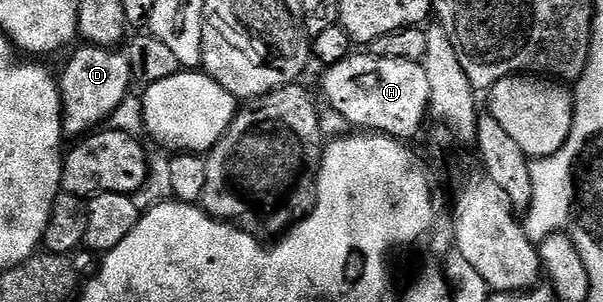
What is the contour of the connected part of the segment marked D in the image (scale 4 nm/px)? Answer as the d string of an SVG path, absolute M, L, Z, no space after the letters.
M82 44L82 47L67 60L66 67L58 78L58 93L62 95L62 129L67 135L69 133L78 134L77 136L89 135L95 128L101 127L98 125L105 118L106 121L113 119L116 108L120 108L120 104L131 93L130 82L135 81L134 73L130 67L129 57L120 51L118 48Z

